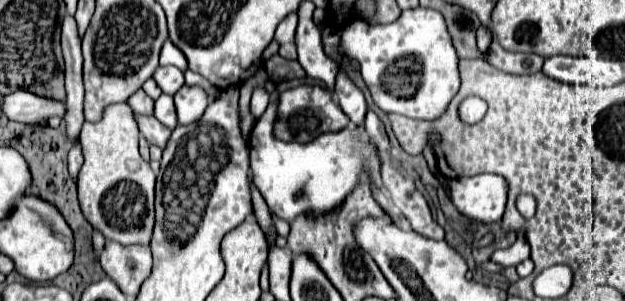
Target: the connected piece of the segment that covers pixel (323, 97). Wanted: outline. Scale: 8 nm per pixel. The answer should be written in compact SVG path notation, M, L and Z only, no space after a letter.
M300 85L278 95L276 109L276 125L274 137L282 141L310 143L314 137L322 133L336 133L348 125L348 117L338 109L338 103L332 99L332 93L318 85Z

